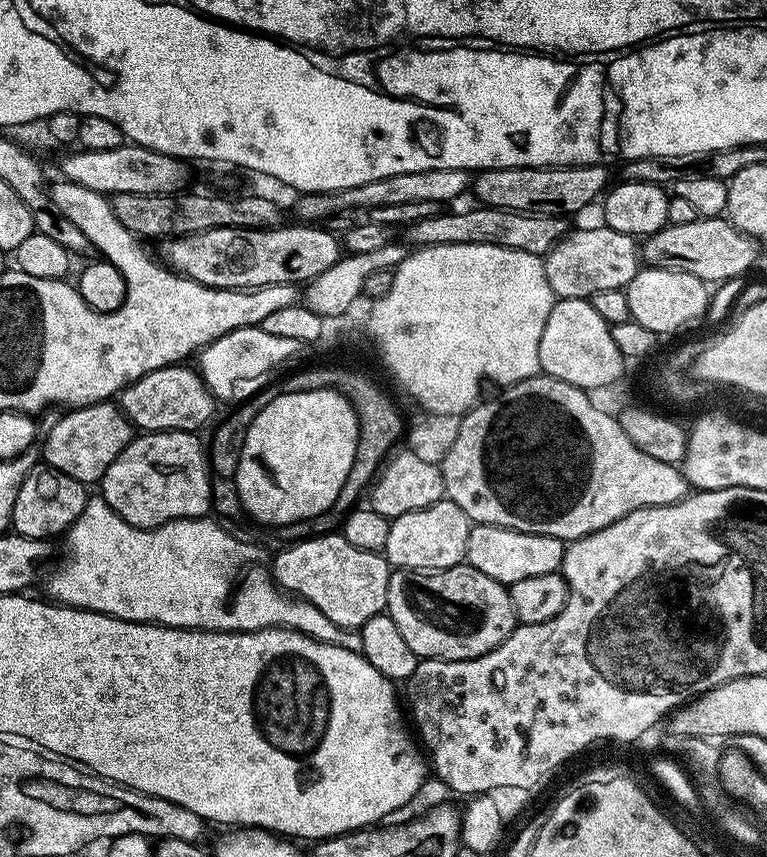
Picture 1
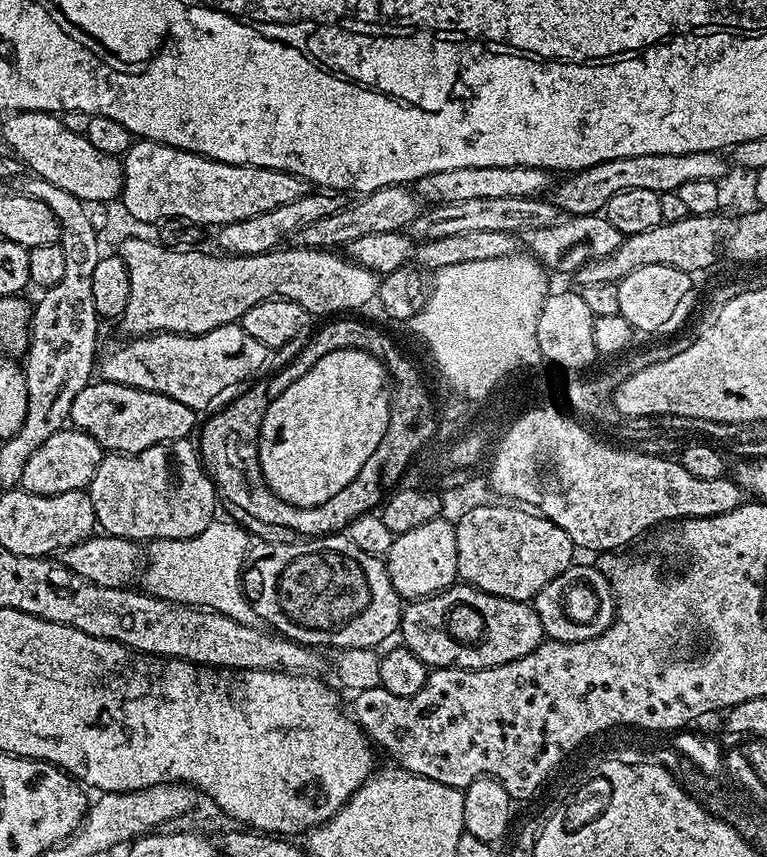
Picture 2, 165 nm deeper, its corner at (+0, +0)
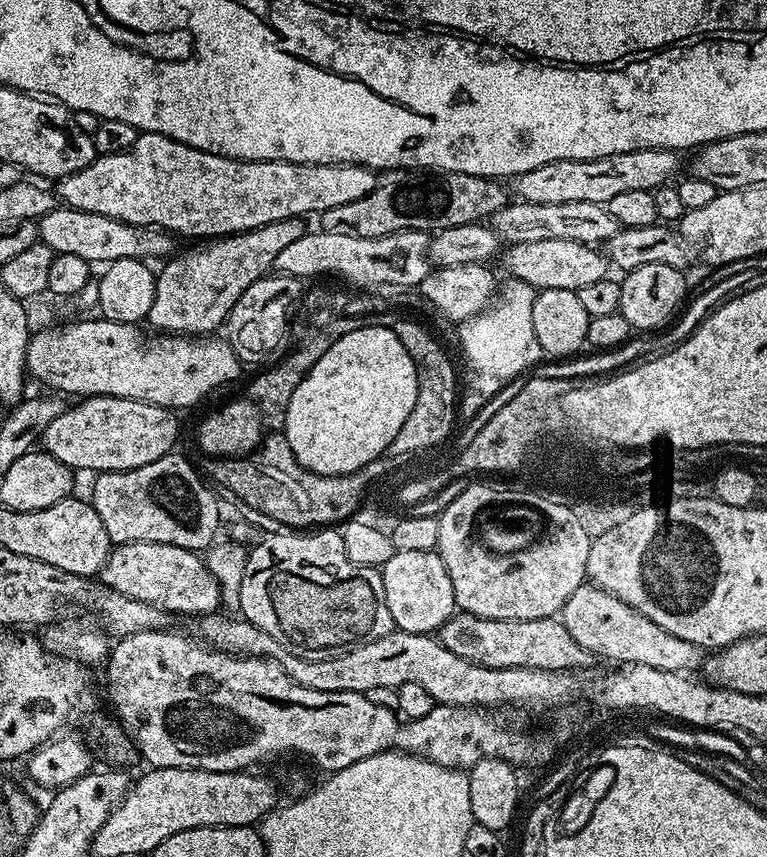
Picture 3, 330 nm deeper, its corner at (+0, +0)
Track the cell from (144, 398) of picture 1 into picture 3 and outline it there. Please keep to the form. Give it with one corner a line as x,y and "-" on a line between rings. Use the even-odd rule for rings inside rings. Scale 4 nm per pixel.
86,396
75,401
73,406
65,407
62,414
58,414
58,418
54,418
54,422
50,422
50,426
46,426
46,430
40,435
38,444
43,451
50,453
54,458
58,458
58,462
62,462
68,468
84,472
92,472
91,474
99,474
102,472
125,472
126,470
134,470
138,466
150,466
150,462
158,462
158,458
169,455
173,451
172,448
176,444
176,420
169,409
162,406
154,406
150,402
142,402
134,398
114,398
113,396

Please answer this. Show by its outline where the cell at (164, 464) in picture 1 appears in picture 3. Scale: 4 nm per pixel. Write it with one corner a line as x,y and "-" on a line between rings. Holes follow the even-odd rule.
169,454
163,456
162,458
158,458
158,462
150,462
150,466
138,466
134,470
126,470
125,472
102,472
93,479
96,481
92,484
90,503
94,506
94,510
98,510
98,518
102,518
102,526
106,526
106,534
112,539
113,545
129,544
130,542
162,542
170,546
204,550
217,539
216,531
220,528
220,504
216,501
215,494
200,481
200,478
202,479
201,473
199,471
196,473
192,469
192,464
186,457
176,455

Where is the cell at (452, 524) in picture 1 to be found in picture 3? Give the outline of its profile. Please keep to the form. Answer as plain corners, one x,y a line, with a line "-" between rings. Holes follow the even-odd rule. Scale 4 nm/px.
435,550
393,551
390,562
383,566
382,575
390,618
401,632
435,633
457,611
450,574
446,574
446,566

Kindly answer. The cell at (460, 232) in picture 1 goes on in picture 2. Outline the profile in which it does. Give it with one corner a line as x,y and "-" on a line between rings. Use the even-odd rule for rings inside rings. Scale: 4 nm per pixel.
603,214
595,216
568,216
561,218
554,226
546,226
542,230
526,230
522,234
522,244
527,253
540,262
549,273
568,272
575,274
582,265
594,262
598,258
606,258
618,250
625,236

